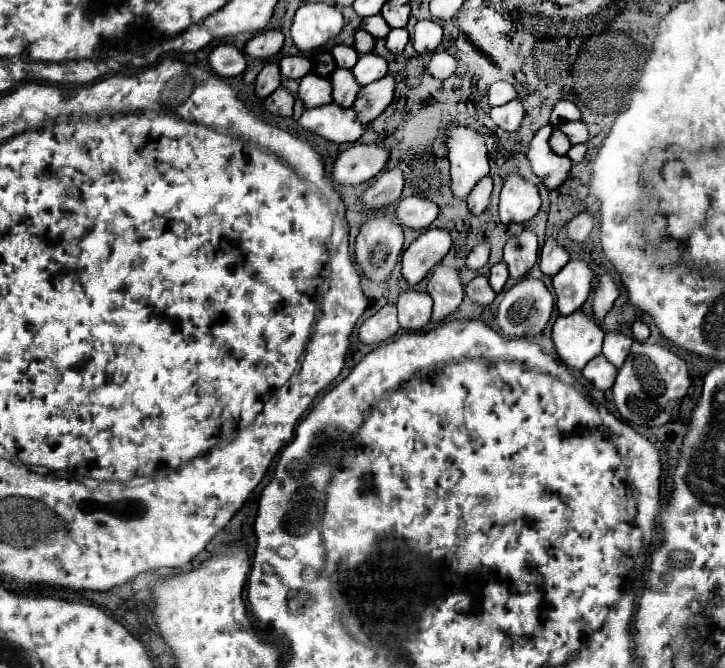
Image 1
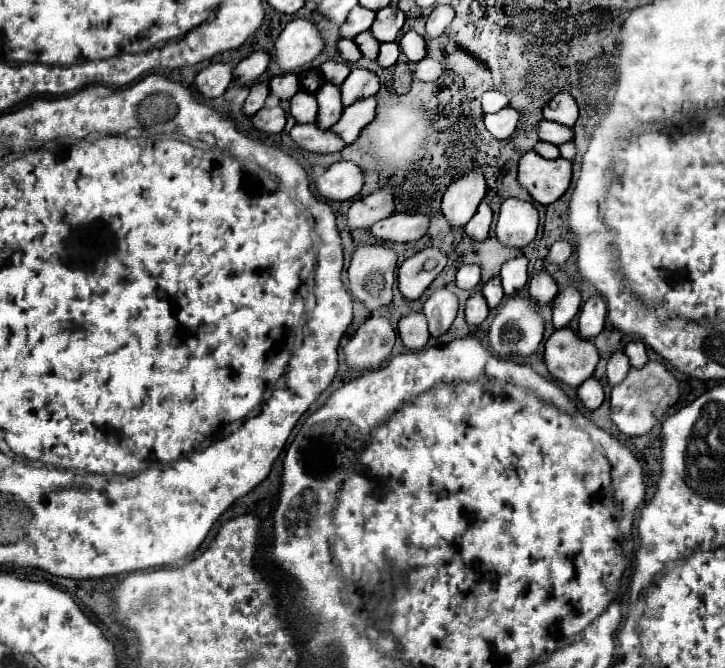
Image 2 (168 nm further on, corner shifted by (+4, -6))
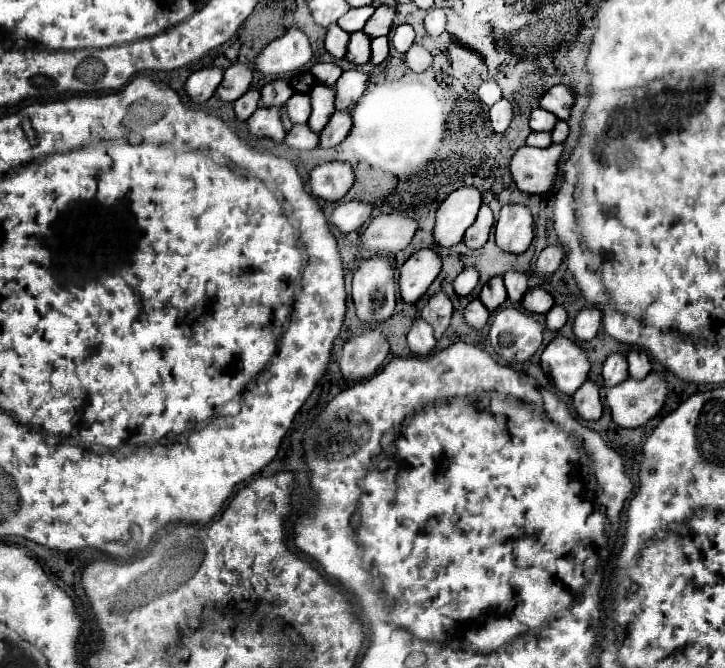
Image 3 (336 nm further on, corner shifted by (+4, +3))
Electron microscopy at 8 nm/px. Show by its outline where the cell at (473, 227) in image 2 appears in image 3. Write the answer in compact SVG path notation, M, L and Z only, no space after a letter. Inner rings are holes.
M482 204L480 212L478 212L478 218L474 220L474 224L464 234L466 246L468 248L480 248L480 246L484 246L486 240L488 240L488 234L490 234L492 224L494 224L494 216L492 216L490 206Z

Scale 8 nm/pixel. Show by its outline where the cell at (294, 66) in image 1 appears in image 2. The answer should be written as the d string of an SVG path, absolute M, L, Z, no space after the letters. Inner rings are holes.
M294 73L276 75L276 77L270 81L270 95L278 97L280 101L292 99L298 91L300 91L300 85L298 85L298 77L296 77Z

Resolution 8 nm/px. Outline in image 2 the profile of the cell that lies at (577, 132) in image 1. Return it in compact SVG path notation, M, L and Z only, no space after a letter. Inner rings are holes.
M540 119L540 123L538 123L540 141L552 143L552 145L562 145L566 141L572 141L572 135L574 135L572 129L568 129L566 125L552 123L552 121L546 121L546 119Z

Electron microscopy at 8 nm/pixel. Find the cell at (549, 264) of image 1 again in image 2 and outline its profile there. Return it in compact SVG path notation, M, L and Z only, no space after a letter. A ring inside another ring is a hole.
M538 271L538 273L530 279L528 295L530 295L530 299L536 301L538 305L550 305L552 299L558 295L558 285L556 285L556 281L554 281L546 271Z

